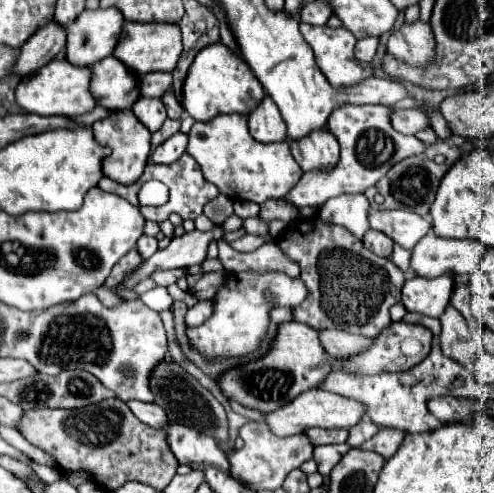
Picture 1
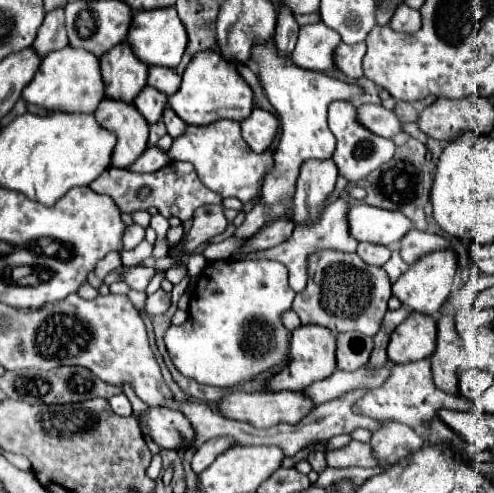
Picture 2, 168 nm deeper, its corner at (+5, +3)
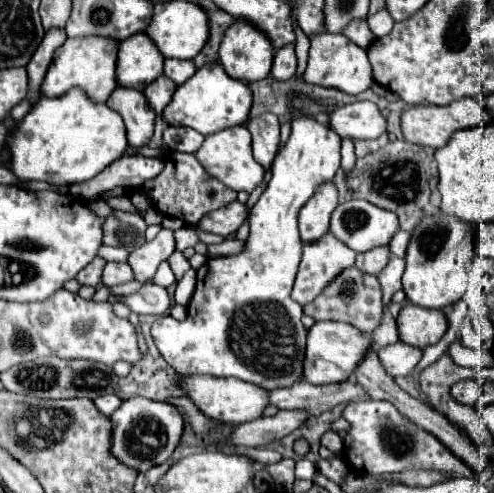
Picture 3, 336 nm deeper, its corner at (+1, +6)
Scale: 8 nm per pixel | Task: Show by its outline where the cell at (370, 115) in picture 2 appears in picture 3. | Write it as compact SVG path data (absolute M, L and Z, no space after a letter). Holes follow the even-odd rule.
M356 101L338 107L330 113L328 121L340 137L378 139L382 133L386 133L386 119L380 115L378 105L372 101Z

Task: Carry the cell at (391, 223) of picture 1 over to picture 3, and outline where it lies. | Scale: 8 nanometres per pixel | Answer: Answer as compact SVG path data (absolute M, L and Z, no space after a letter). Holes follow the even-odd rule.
M350 199L338 205L330 219L330 233L356 253L366 253L374 247L388 245L396 229L398 229L398 217L394 213L386 209L378 209L376 205L370 205L368 201L362 201L362 199Z

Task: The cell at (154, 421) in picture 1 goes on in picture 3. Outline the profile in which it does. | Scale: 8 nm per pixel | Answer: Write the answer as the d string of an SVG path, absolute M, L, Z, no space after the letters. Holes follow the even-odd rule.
M102 395L102 397L94 399L94 405L96 405L104 415L114 413L114 409L118 409L120 403L122 403L122 401L120 401L118 397L110 397L110 395Z

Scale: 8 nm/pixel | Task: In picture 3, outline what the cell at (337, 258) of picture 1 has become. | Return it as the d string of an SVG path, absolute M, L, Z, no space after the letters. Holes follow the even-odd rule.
M356 267L346 269L344 273L340 273L324 291L322 295L318 295L318 299L314 299L314 303L304 307L304 313L314 317L316 321L342 321L342 323L350 323L356 329L360 329L362 333L370 335L372 329L378 325L380 315L382 315L382 291L378 289L378 279L374 275L364 275L358 273Z

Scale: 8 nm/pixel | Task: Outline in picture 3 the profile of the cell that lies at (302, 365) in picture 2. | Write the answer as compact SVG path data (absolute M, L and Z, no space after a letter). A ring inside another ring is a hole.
M320 321L308 331L308 347L304 361L304 381L314 385L332 385L350 379L366 351L370 351L372 341L362 331L348 323L338 321Z

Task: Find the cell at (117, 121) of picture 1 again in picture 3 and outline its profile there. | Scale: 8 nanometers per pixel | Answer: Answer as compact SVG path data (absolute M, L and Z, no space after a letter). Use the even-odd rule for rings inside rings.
M116 87L114 93L108 97L106 105L122 115L126 123L130 147L142 147L150 141L154 133L156 113L150 107L142 91L128 89L128 87Z

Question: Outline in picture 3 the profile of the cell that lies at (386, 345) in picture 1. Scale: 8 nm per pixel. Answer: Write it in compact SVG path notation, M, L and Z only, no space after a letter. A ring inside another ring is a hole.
M406 303L396 321L400 341L406 341L408 345L418 345L420 349L438 343L448 329L448 321L442 311L418 307L412 303Z

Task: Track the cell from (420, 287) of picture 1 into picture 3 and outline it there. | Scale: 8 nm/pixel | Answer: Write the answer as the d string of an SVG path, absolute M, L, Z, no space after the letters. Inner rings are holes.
M446 213L422 217L414 227L406 249L406 271L402 275L402 287L408 301L428 309L442 309L458 301L466 291L468 263L474 255L474 227L470 223Z

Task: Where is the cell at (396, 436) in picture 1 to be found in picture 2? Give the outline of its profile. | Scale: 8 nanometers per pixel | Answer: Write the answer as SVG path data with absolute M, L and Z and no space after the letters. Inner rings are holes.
M352 440L348 446L344 446L340 450L328 452L326 460L328 460L328 466L332 466L332 468L352 468L352 466L376 468L376 466L382 466L374 456L372 446L356 442L356 440Z

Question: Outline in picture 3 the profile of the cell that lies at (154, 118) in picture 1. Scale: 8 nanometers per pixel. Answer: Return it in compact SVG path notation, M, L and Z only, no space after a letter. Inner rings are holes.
M162 75L162 77L158 77L156 81L152 81L152 83L144 89L144 95L148 97L148 101L150 101L150 105L154 107L156 115L162 115L164 107L170 103L174 91L176 91L176 83L170 81L166 75Z

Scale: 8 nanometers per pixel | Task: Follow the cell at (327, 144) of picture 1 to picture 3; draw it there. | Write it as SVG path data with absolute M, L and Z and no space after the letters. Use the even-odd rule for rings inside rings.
M330 181L330 185L322 185L322 189L314 193L314 197L300 211L298 221L302 241L314 243L328 231L330 215L336 209L336 205L338 205L338 191Z

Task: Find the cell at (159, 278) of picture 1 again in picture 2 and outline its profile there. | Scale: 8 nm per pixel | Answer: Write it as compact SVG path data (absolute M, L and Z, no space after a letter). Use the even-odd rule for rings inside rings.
M136 266L132 270L128 270L124 274L124 282L130 284L132 290L146 290L150 278L156 274L154 268L146 268L146 266Z

